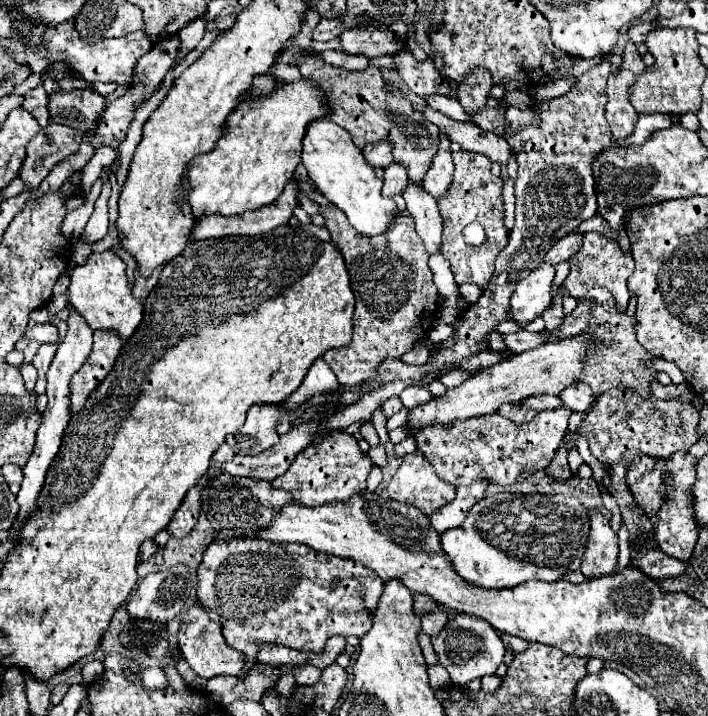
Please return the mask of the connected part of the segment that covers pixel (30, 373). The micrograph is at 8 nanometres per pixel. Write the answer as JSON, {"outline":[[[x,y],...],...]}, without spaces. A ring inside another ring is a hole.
{"outline":[[[30,363],[30,365],[22,365],[22,367],[20,367],[20,373],[22,373],[22,377],[24,377],[26,391],[28,391],[28,393],[34,393],[34,385],[36,385],[36,369],[34,369],[34,365],[32,365],[32,363]]]}

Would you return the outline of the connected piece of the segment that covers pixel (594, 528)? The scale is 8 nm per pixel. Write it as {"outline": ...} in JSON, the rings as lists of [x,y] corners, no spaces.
{"outline":[[[596,509],[590,511],[590,539],[586,545],[582,575],[602,577],[618,573],[618,537],[610,529],[610,521]]]}

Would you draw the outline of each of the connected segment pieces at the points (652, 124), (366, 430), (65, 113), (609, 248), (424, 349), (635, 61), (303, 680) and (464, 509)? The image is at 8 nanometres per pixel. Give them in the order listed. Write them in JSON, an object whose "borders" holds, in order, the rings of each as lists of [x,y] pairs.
{"borders":[[[[640,115],[638,123],[636,123],[636,129],[632,131],[634,137],[630,139],[624,139],[624,141],[616,141],[618,147],[628,147],[628,145],[642,145],[652,131],[658,131],[658,129],[666,129],[674,123],[674,119],[670,115]]],[[[364,423],[362,429],[360,429],[360,433],[362,433],[362,437],[370,443],[370,447],[374,447],[374,445],[380,443],[380,437],[378,437],[378,433],[376,433],[376,429],[374,429],[372,423]]],[[[74,89],[70,93],[58,91],[48,97],[48,111],[54,123],[78,131],[92,129],[106,109],[106,99],[92,89]]],[[[596,231],[586,233],[586,235],[584,235],[584,241],[582,241],[582,247],[580,247],[578,253],[572,255],[572,259],[568,259],[568,261],[570,261],[570,273],[568,273],[568,277],[564,279],[562,287],[564,287],[572,297],[578,299],[578,297],[580,297],[580,289],[590,289],[590,287],[596,287],[596,285],[598,285],[598,287],[606,287],[606,289],[614,295],[616,305],[618,305],[618,311],[626,311],[628,301],[630,301],[630,293],[628,293],[626,281],[628,281],[628,277],[632,275],[634,259],[632,259],[632,255],[624,255],[624,253],[620,251],[620,245],[618,245],[614,239],[610,239],[610,237],[602,235],[602,233],[596,233]]],[[[424,339],[422,343],[418,343],[412,351],[408,351],[408,355],[402,357],[404,363],[408,365],[422,365],[424,361],[428,361],[428,349],[432,347],[432,343],[428,339]]],[[[628,43],[628,45],[626,45],[624,55],[622,55],[620,69],[628,69],[628,71],[632,71],[632,73],[636,75],[639,75],[646,70],[646,65],[644,65],[640,53],[636,51],[636,45],[634,45],[634,43]]],[[[300,665],[300,667],[294,667],[294,677],[296,677],[296,683],[298,685],[314,685],[318,683],[320,679],[320,669],[312,667],[312,665]]],[[[474,481],[472,485],[466,487],[458,487],[458,495],[452,503],[440,507],[430,519],[432,525],[438,533],[444,533],[448,529],[456,529],[464,523],[464,519],[468,517],[472,505],[476,505],[476,501],[480,501],[484,497],[486,491],[486,481]]]]}

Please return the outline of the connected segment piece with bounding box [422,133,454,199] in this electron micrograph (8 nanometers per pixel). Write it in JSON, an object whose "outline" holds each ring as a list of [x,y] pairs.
{"outline":[[[440,133],[440,145],[438,145],[436,157],[434,157],[428,173],[424,175],[424,181],[422,181],[422,187],[436,199],[448,191],[448,185],[454,175],[450,143],[452,141],[444,133]]]}

